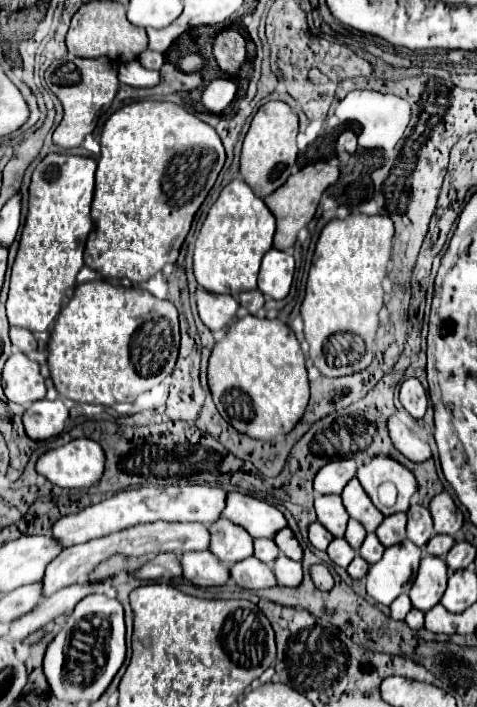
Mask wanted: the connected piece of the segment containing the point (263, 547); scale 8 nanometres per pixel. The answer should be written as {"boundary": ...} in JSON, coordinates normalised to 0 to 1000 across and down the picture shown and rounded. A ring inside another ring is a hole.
{"boundary":[[[539,762],[535,765],[535,788],[547,791],[560,799],[572,799],[572,793],[585,788],[585,777],[572,762]]]}

